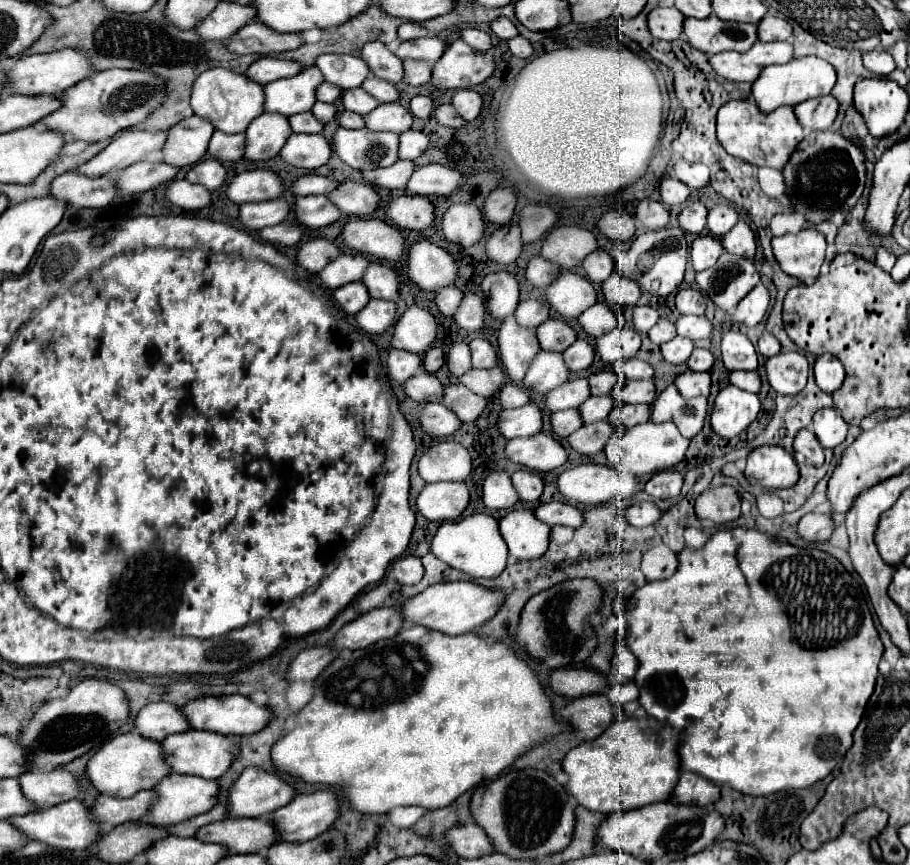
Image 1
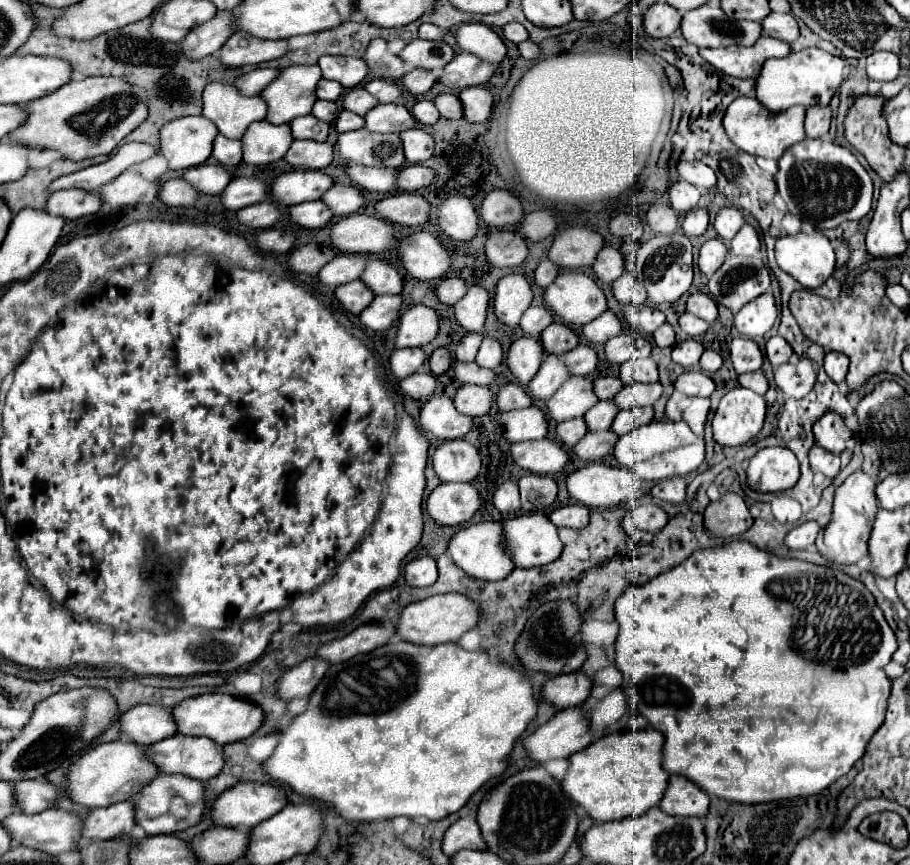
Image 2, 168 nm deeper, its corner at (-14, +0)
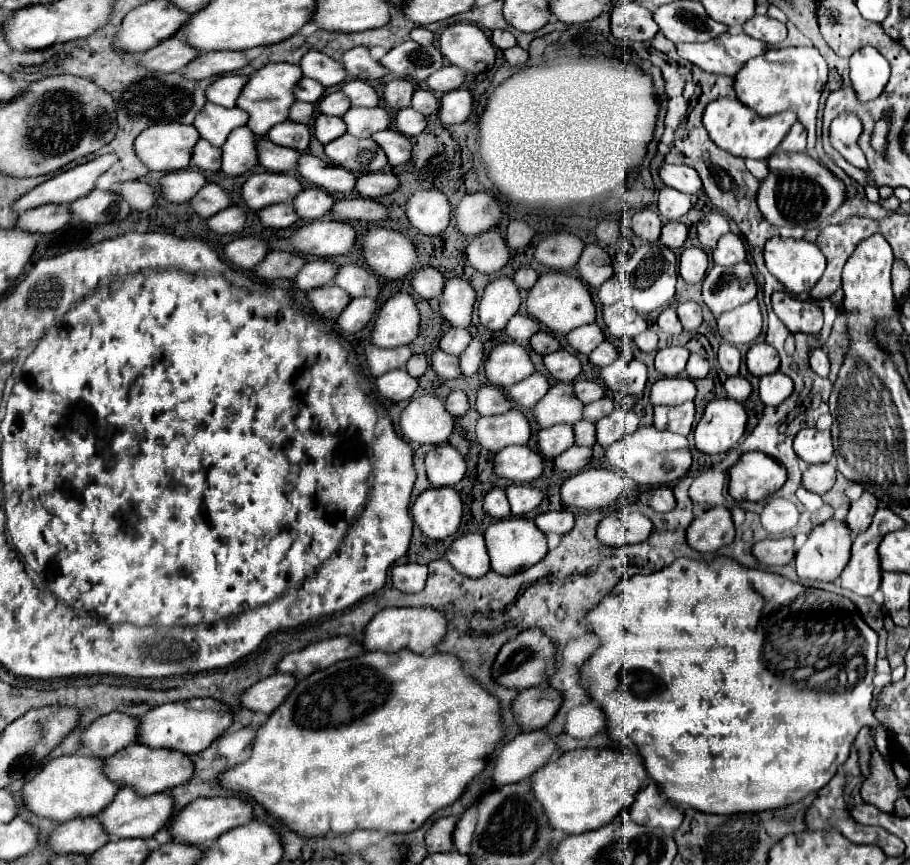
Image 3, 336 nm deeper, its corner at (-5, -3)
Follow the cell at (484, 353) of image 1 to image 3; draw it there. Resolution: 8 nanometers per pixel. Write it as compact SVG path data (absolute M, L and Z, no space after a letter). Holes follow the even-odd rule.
M472 340L470 346L462 352L460 356L460 368L462 368L462 374L464 376L472 376L478 372L480 364L484 360L484 348L482 348L482 342L478 340Z

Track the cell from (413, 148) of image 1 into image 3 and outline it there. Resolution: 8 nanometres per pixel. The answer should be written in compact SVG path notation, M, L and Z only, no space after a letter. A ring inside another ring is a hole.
M388 128L388 130L376 132L372 138L374 138L374 140L382 146L382 150L386 152L390 166L406 164L406 162L412 158L412 142L410 142L408 136L402 136L402 134L398 134L396 130Z

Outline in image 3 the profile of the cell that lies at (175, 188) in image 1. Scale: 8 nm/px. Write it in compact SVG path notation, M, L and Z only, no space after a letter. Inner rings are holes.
M124 182L114 186L112 190L120 192L134 210L148 210L156 204L156 192L146 182Z

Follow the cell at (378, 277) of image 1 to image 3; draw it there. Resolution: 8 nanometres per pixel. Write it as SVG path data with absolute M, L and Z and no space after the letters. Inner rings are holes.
M358 264L342 266L334 282L340 288L344 288L352 298L358 298L358 296L378 298L380 296L380 282L378 282L378 278L372 272L368 272L366 268L358 266Z

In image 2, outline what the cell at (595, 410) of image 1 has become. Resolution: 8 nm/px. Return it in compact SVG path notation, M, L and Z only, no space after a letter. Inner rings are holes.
M599 401L585 413L585 423L589 431L607 431L619 409L611 401Z

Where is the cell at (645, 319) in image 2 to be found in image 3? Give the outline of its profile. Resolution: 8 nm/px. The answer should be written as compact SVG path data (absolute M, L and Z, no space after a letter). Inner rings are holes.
M604 306L604 322L610 328L610 332L618 338L634 338L642 334L648 328L648 322L644 316L636 314L634 310L622 310L620 306Z

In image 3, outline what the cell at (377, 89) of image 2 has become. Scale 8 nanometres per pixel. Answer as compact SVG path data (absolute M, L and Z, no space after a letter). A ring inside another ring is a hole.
M350 80L342 84L342 92L350 98L352 106L378 106L380 98L376 90L364 80Z

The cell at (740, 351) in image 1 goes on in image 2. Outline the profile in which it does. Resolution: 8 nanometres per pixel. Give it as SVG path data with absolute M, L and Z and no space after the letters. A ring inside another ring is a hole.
M737 337L737 339L733 339L729 349L731 349L731 363L737 373L749 373L749 371L761 369L763 355L755 341Z

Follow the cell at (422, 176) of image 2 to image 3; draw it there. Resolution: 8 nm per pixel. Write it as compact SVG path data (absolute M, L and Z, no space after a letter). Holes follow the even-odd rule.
M374 172L358 178L356 190L364 198L380 198L394 192L400 186L400 178L392 172Z

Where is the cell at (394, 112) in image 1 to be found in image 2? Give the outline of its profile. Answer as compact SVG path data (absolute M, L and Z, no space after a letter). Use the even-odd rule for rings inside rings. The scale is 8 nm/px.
M401 103L375 105L371 111L363 115L365 127L373 133L401 133L403 129L411 129L415 119Z

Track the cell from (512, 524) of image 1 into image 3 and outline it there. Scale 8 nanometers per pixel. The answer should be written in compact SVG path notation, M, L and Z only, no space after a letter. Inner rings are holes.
M512 516L512 518L492 522L486 528L484 536L486 536L486 548L488 548L488 554L490 554L492 570L502 574L502 576L510 576L510 574L516 574L520 570L534 566L548 552L544 532L540 532L538 526L532 520L526 520L526 518L514 518Z

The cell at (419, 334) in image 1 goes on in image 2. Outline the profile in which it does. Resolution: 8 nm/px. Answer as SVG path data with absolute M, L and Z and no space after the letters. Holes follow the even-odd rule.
M427 305L407 307L397 325L397 347L421 347L431 343L439 331L437 313Z

